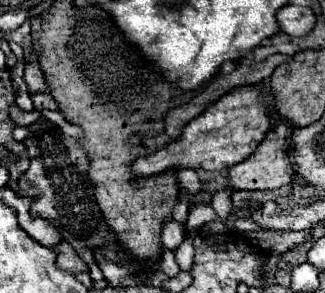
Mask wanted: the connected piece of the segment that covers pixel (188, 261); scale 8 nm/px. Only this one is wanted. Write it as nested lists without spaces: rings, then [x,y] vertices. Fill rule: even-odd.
[[[185,239],[183,245],[175,251],[175,259],[177,265],[181,267],[181,271],[189,271],[193,265],[193,239]]]

